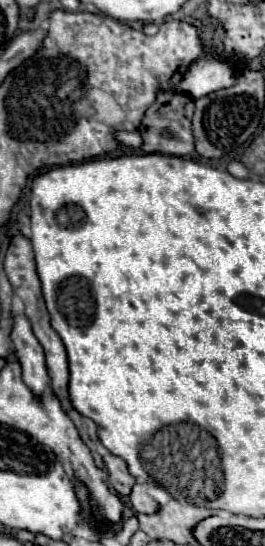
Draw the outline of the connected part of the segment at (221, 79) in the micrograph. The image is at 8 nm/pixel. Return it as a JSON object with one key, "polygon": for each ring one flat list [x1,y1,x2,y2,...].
{"polygon":[[206,56,190,66,176,90,182,90,182,94,190,94,194,98,202,98,232,84,236,84,234,68,214,56]]}

